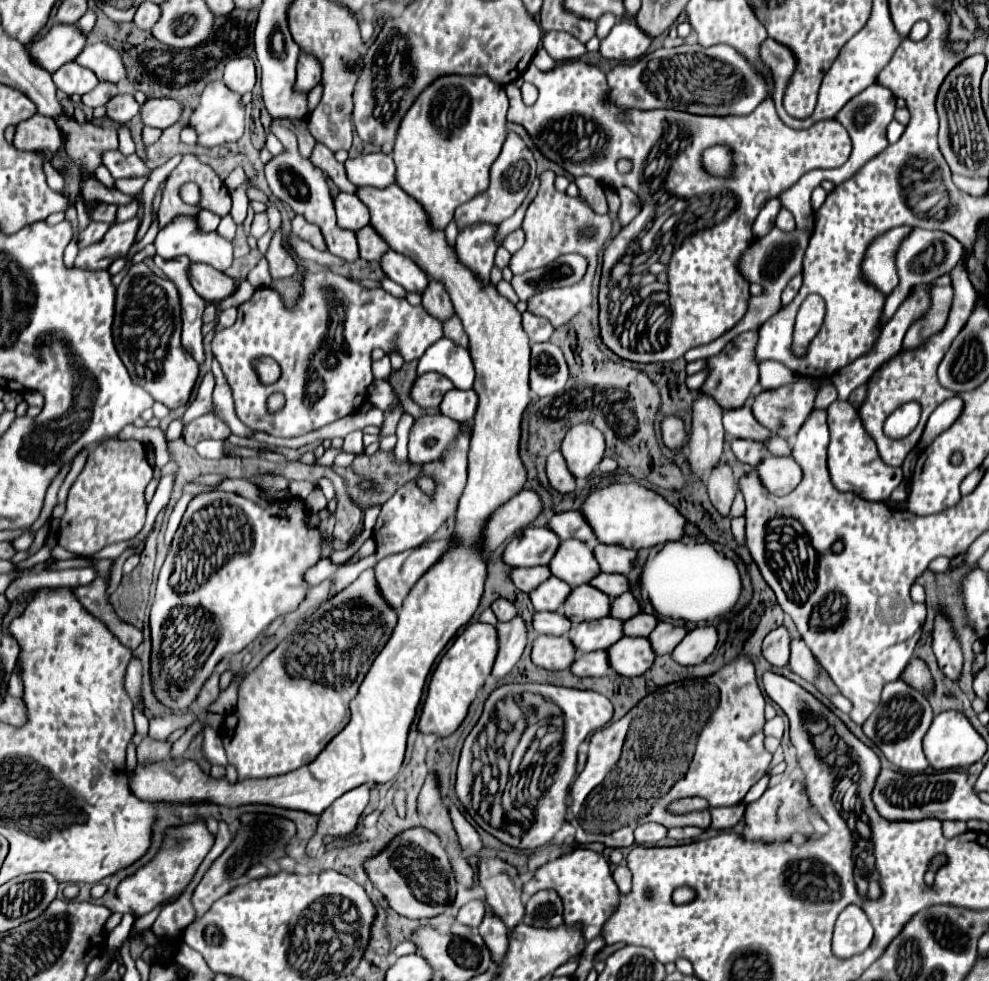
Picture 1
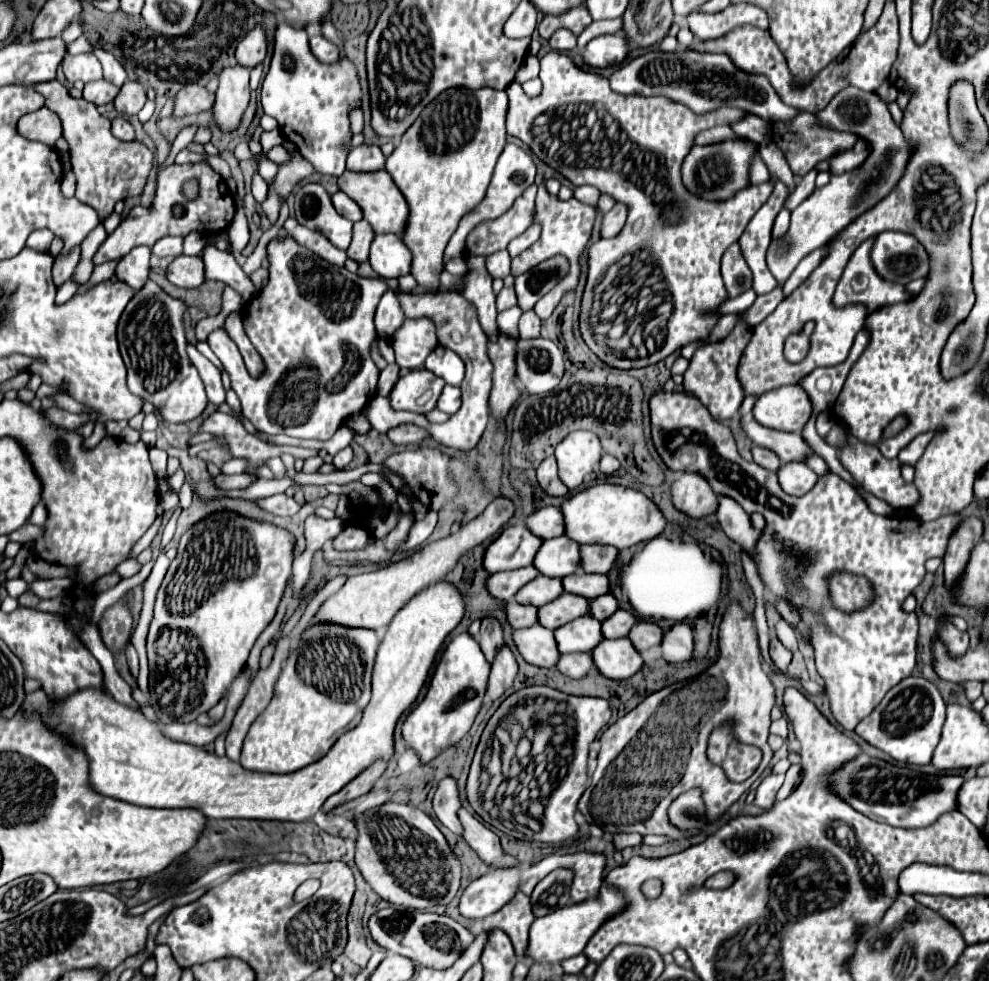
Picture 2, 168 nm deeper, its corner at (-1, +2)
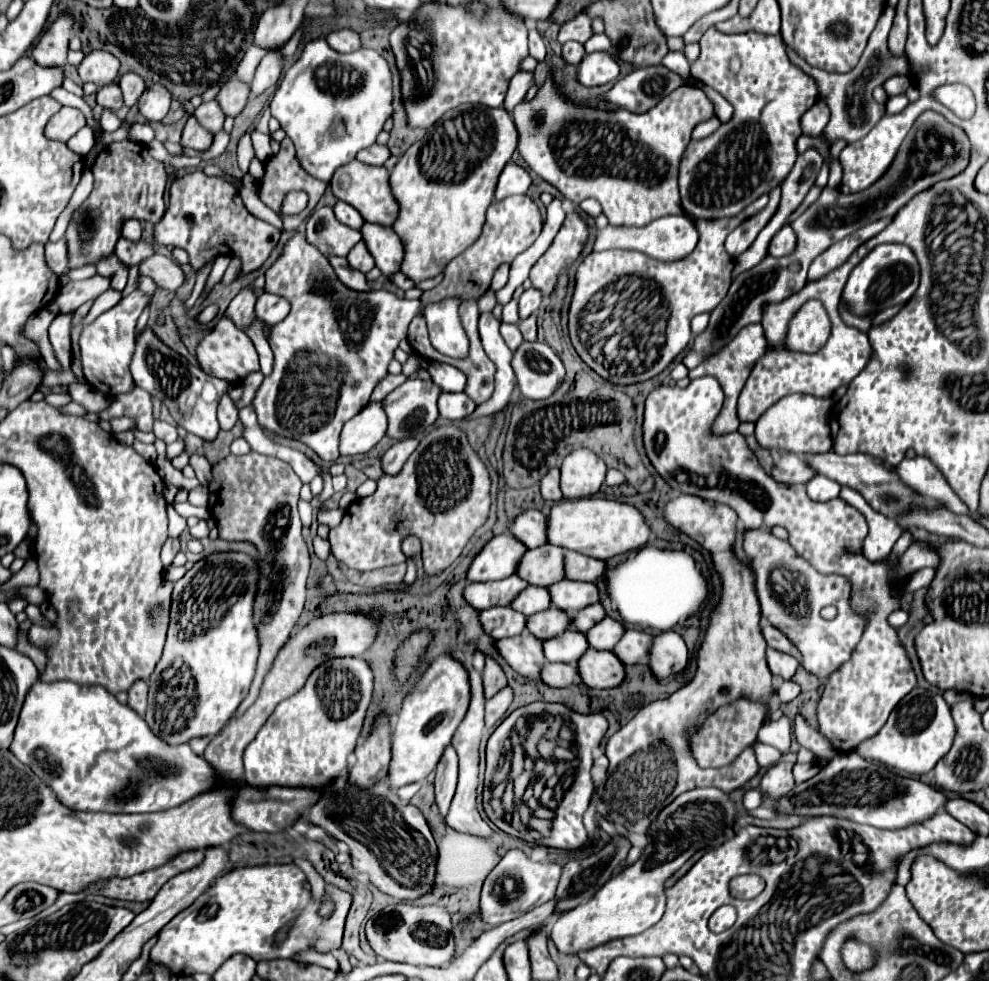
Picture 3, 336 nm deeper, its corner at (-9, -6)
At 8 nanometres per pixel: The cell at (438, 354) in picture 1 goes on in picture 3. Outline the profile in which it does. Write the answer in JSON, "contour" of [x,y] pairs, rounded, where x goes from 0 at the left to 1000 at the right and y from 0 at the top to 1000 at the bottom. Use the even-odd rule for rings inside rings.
{"contour":[[[436,369],[434,371],[434,381],[436,387],[448,398],[448,400],[468,400],[470,396],[470,381],[454,371],[444,371],[444,369]]]}

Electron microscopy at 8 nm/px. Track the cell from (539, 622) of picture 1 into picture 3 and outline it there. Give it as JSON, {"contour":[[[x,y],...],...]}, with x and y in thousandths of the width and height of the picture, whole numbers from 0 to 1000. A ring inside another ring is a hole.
{"contour":[[[501,618],[488,622],[484,624],[484,634],[488,638],[488,644],[501,652],[511,648],[523,648],[531,642],[531,628],[527,624],[521,624],[517,618]]]}

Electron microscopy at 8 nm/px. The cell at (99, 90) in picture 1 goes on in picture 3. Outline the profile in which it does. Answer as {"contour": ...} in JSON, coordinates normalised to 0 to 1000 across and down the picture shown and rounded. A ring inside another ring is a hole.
{"contour":[[[118,84],[108,86],[104,90],[100,90],[98,94],[98,106],[102,110],[112,110],[112,112],[120,112],[124,108],[124,98],[122,98],[122,90]]]}

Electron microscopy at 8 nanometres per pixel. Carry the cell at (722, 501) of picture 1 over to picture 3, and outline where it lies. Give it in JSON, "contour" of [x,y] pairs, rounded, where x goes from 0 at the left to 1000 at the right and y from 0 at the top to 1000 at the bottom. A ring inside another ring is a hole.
{"contour":[[[755,540],[751,559],[763,583],[769,628],[802,654],[810,667],[810,679],[814,685],[826,691],[838,691],[840,685],[860,671],[875,640],[875,632],[860,622],[858,591],[854,587],[826,583],[800,559],[798,552],[771,540]],[[838,616],[848,622],[844,632],[834,632],[828,626],[830,620]]]}

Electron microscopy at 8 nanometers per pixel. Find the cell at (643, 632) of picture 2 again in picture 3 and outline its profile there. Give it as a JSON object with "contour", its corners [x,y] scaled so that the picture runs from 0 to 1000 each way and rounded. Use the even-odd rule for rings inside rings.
{"contour":[[[636,640],[630,646],[630,650],[626,652],[626,656],[622,656],[620,665],[622,665],[622,669],[626,669],[626,673],[630,673],[630,679],[652,675],[654,667],[656,667],[658,652],[660,652],[658,646],[654,646],[650,642]]]}

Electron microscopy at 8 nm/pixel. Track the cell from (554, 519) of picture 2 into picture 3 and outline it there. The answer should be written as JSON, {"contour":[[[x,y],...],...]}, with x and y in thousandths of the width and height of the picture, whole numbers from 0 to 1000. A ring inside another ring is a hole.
{"contour":[[[531,520],[527,522],[517,534],[515,534],[515,544],[523,548],[529,557],[533,559],[543,559],[547,555],[553,555],[551,548],[551,538],[553,538],[553,526],[545,520]]]}

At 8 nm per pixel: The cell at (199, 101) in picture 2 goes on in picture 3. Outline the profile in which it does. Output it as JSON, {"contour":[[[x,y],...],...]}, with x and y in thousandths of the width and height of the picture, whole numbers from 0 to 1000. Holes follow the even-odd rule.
{"contour":[[[236,80],[234,84],[230,84],[223,90],[219,102],[230,118],[240,118],[240,116],[244,116],[244,112],[248,110],[248,106],[252,102],[252,86]]]}

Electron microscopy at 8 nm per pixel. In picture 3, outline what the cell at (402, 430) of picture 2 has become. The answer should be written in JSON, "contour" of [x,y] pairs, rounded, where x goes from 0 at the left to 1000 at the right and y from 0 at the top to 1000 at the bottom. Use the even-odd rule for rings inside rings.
{"contour":[[[412,446],[412,449],[405,449],[401,453],[397,453],[385,467],[385,477],[387,477],[387,483],[403,483],[407,473],[412,471],[412,467],[416,465],[416,461],[422,457],[424,449],[422,446]]]}

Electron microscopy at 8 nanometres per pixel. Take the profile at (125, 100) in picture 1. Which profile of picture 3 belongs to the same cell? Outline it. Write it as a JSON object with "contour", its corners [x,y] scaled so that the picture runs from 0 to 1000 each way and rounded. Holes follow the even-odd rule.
{"contour":[[[155,86],[151,88],[143,102],[141,102],[141,112],[143,116],[153,122],[153,124],[161,124],[167,120],[167,116],[171,114],[171,106],[173,106],[173,96],[169,90],[165,90],[163,86]]]}

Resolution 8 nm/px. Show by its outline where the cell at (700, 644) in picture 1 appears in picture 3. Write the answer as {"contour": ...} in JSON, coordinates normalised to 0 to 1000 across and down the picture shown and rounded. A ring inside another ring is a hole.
{"contour":[[[670,644],[662,648],[656,665],[656,683],[662,691],[670,693],[689,685],[695,679],[697,665],[691,650],[685,644]]]}

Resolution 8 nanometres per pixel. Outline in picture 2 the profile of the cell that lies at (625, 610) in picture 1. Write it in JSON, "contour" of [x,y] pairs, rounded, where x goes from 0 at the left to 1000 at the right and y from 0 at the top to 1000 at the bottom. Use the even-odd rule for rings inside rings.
{"contour":[[[610,606],[598,612],[598,626],[604,632],[614,632],[614,628],[620,628],[624,622],[626,622],[626,614],[620,606]]]}

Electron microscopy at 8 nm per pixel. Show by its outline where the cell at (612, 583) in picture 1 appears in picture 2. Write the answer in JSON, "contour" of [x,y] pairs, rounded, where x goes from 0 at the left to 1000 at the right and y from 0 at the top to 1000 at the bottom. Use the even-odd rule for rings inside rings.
{"contour":[[[583,583],[583,585],[569,589],[569,599],[571,599],[571,603],[585,606],[585,608],[600,612],[602,608],[614,606],[618,601],[618,595],[616,595],[616,589],[612,585]]]}

